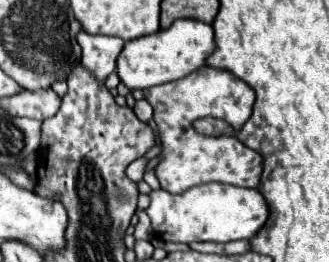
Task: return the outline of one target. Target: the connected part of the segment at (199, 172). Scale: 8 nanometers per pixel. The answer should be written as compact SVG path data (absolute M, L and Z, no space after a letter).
M204 65L188 77L156 85L144 93L154 107L154 121L162 139L162 161L156 167L162 189L168 193L180 193L210 181L252 189L260 185L260 173L264 167L264 157L260 153L242 145L234 135L210 137L194 129L194 121L204 117L216 117L226 121L234 130L241 129L250 118L254 105L254 91L244 81L232 77L228 71Z

